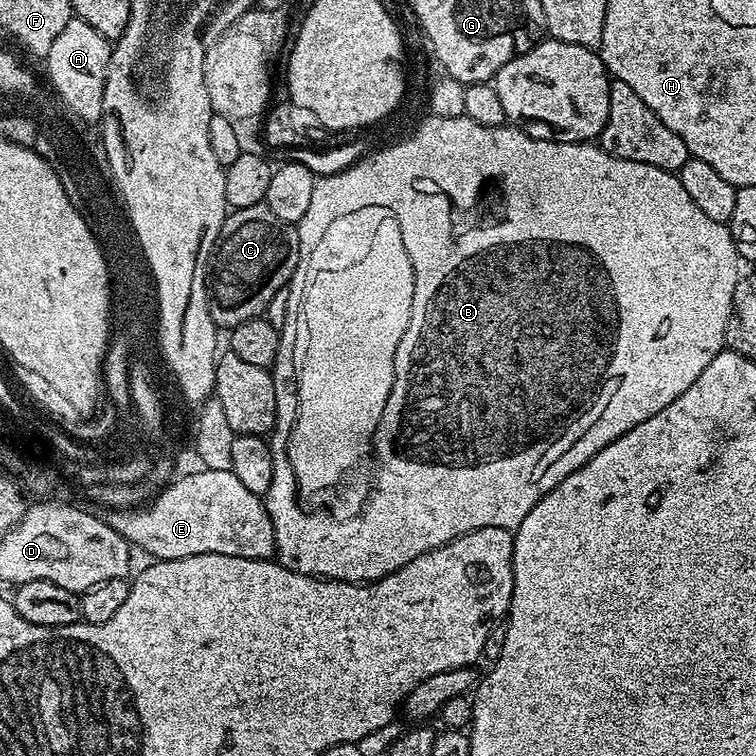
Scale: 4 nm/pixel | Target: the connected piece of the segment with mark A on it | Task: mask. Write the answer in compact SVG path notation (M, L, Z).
M74 18L66 22L62 34L54 38L54 46L50 46L46 57L48 76L56 87L55 95L62 102L72 104L84 116L105 115L104 91L106 90L106 70L112 57L112 44L94 26L85 20Z

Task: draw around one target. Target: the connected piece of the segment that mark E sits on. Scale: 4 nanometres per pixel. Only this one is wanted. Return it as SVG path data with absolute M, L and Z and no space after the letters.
M208 468L199 471L192 472L181 480L173 479L156 493L151 502L143 506L109 511L106 516L108 525L118 534L122 534L129 545L137 549L140 547L156 560L186 558L194 554L226 554L234 558L250 558L251 560L273 559L276 555L274 526L270 522L263 499L255 496L250 490L246 490L246 486L238 482L238 478L232 471Z

